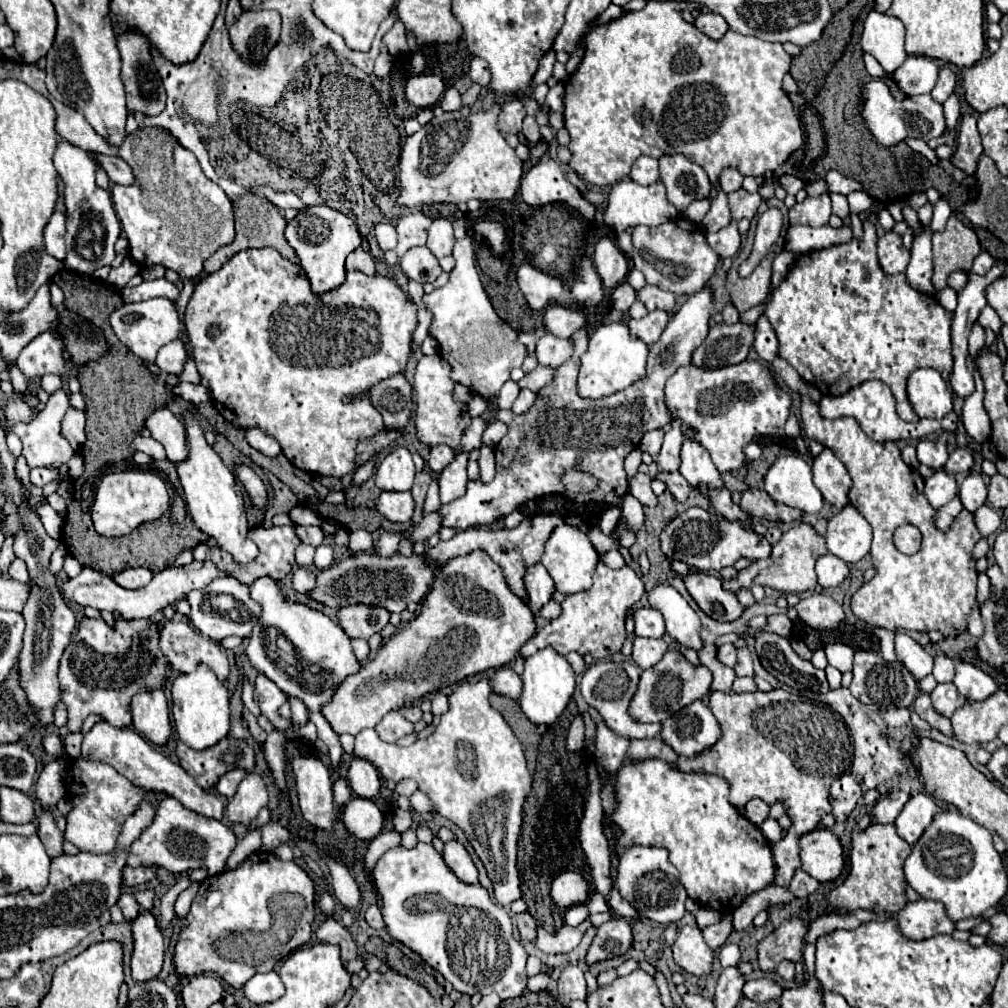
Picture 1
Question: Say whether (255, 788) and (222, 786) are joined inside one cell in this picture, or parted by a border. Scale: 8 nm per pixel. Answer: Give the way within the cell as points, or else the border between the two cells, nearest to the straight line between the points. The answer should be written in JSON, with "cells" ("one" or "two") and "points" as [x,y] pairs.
{"cells":"two","points":[[230,799],[232,799],[234,797],[234,794],[236,794],[236,792],[238,791],[238,786],[242,783],[242,780],[248,775],[248,771]]}

